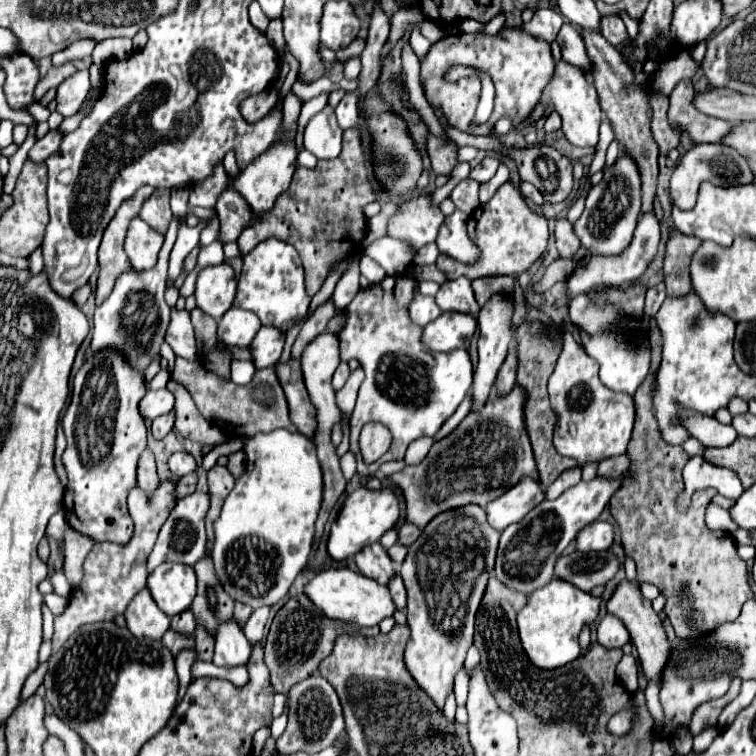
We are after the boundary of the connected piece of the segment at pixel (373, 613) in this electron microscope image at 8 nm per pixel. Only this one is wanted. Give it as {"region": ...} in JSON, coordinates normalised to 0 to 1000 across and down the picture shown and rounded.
{"region":[[[446,750],[446,753],[430,753],[419,758],[401,782],[409,795],[422,803],[435,819],[456,821],[456,824],[472,824],[472,827],[501,827],[504,819],[517,816],[522,808],[522,798],[517,792],[517,784],[512,776],[496,771],[493,766],[485,766],[483,761],[464,755],[462,750]]]}

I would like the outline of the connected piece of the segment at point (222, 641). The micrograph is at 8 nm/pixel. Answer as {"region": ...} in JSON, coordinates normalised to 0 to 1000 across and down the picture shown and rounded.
{"region":[[[306,821],[295,824],[290,829],[290,840],[284,845],[284,869],[282,877],[287,882],[313,882],[313,880],[327,880],[332,866],[332,853],[327,851],[321,832]]]}

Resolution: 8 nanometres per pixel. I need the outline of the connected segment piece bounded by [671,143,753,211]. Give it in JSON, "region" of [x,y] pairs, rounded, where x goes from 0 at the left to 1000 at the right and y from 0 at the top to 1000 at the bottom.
{"region":[[[940,189],[940,192],[919,192],[917,197],[911,197],[898,218],[893,221],[890,226],[890,234],[888,234],[888,261],[893,266],[893,271],[903,279],[909,276],[917,276],[919,274],[919,266],[922,266],[922,255],[925,255],[925,245],[930,239],[940,239],[940,242],[948,242],[954,247],[967,247],[967,245],[988,245],[988,242],[996,242],[996,231],[993,231],[993,224],[988,218],[988,213],[967,194],[962,192],[954,192],[954,189]]]}

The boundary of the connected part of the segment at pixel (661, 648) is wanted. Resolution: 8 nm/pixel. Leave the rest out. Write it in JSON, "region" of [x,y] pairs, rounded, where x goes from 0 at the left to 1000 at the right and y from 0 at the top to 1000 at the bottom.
{"region":[[[821,769],[819,771],[819,779],[813,779],[811,790],[806,792],[803,798],[803,806],[808,813],[819,816],[827,829],[832,832],[835,837],[835,848],[837,853],[843,856],[843,864],[845,864],[845,874],[848,874],[848,882],[851,882],[851,890],[858,901],[866,901],[866,903],[874,903],[874,893],[877,893],[877,885],[882,882],[882,874],[888,869],[888,851],[882,848],[882,840],[880,840],[880,832],[877,832],[877,821],[874,816],[864,808],[861,803],[861,795],[851,792],[848,782],[845,782],[845,774],[837,769]]]}

